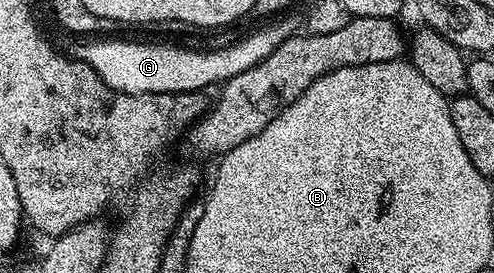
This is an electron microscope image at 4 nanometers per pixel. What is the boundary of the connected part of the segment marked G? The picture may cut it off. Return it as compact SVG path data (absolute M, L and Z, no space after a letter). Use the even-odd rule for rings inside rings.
M284 17L273 18L268 21L273 21L273 23L268 23L265 27L250 32L245 39L238 40L237 38L228 47L213 51L192 50L181 45L167 47L164 43L123 43L120 39L100 39L97 43L81 42L84 44L74 51L74 55L80 62L88 63L90 69L94 69L94 73L98 73L98 77L102 77L102 81L106 81L106 85L110 85L110 89L124 91L128 95L177 95L183 91L203 92L208 89L204 87L214 86L213 88L215 88L217 85L223 85L228 80L238 77L238 73L246 73L246 69L250 69L266 57L270 57L270 53L274 53L274 49L278 49L278 45L282 45L282 41L286 41L301 30L301 20L299 23L296 19L280 18Z

